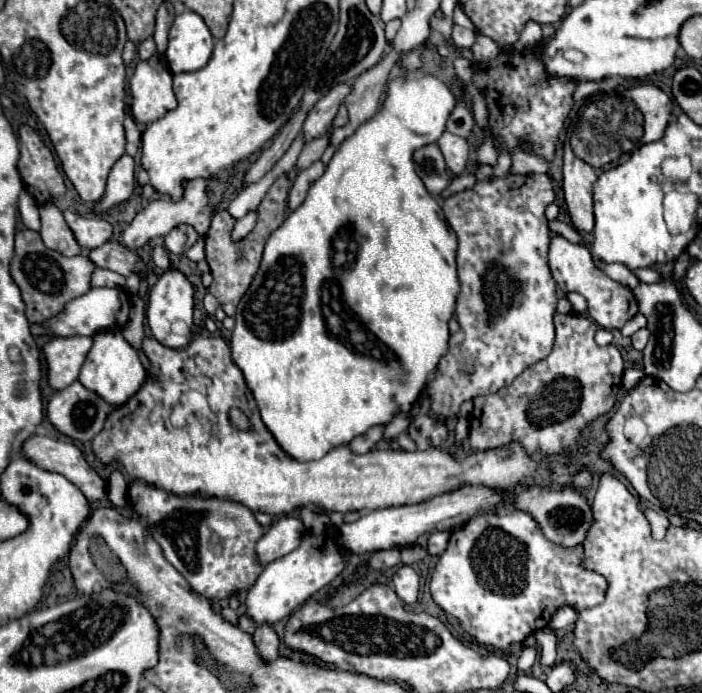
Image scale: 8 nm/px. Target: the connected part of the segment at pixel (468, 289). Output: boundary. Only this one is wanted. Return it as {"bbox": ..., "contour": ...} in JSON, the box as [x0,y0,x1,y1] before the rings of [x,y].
{"bbox":[426,174,558,418],"contour":[[[536,174],[536,176],[508,176],[508,178],[500,178],[500,180],[490,180],[490,182],[476,182],[474,188],[470,190],[464,190],[464,192],[458,192],[454,196],[450,196],[444,204],[442,204],[442,210],[444,210],[444,216],[450,224],[450,228],[456,232],[458,236],[458,278],[460,278],[460,296],[458,296],[458,302],[456,302],[456,318],[460,322],[460,332],[452,334],[450,336],[450,350],[448,354],[440,360],[438,364],[438,370],[436,370],[436,376],[430,380],[428,388],[426,388],[426,394],[432,396],[432,414],[436,416],[442,416],[442,418],[448,418],[448,416],[454,416],[458,414],[458,408],[462,402],[466,400],[472,400],[474,396],[482,396],[482,394],[492,394],[492,392],[498,392],[500,388],[504,386],[510,386],[514,382],[514,378],[518,374],[522,374],[528,366],[532,366],[534,362],[546,358],[552,350],[552,344],[554,344],[554,312],[556,312],[556,302],[558,302],[558,296],[556,296],[556,282],[550,274],[550,268],[548,268],[548,244],[550,244],[550,228],[548,228],[548,220],[544,218],[544,210],[546,206],[554,200],[554,190],[552,190],[552,182],[546,174]]]}

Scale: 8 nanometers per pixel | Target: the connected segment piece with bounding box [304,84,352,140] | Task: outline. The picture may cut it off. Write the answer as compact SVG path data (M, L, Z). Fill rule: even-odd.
M348 84L334 86L324 98L320 98L314 104L314 108L308 112L308 118L304 122L304 136L306 136L306 140L312 140L312 138L324 134L330 128L334 116L338 114L340 104L348 96L348 90L352 90L352 86L348 86Z

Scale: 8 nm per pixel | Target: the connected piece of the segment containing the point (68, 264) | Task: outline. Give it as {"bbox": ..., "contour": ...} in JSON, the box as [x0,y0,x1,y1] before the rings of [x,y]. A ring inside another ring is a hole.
{"bbox":[10,230,96,324],"contour":[[[20,230],[16,232],[16,254],[10,264],[10,274],[18,288],[22,290],[22,300],[26,302],[26,316],[30,324],[46,324],[50,318],[60,314],[64,306],[86,294],[92,284],[92,272],[96,266],[88,262],[86,256],[62,256],[56,250],[50,250],[44,246],[42,238],[34,230]]]}

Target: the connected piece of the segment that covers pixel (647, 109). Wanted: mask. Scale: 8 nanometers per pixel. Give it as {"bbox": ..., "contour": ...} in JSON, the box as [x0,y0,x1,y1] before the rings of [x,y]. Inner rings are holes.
{"bbox":[622,84,672,146],"contour":[[[642,84],[629,88],[622,92],[626,98],[634,100],[638,109],[644,116],[644,136],[640,139],[640,146],[650,142],[656,142],[664,136],[670,112],[672,112],[672,100],[670,96],[652,84]]]}

